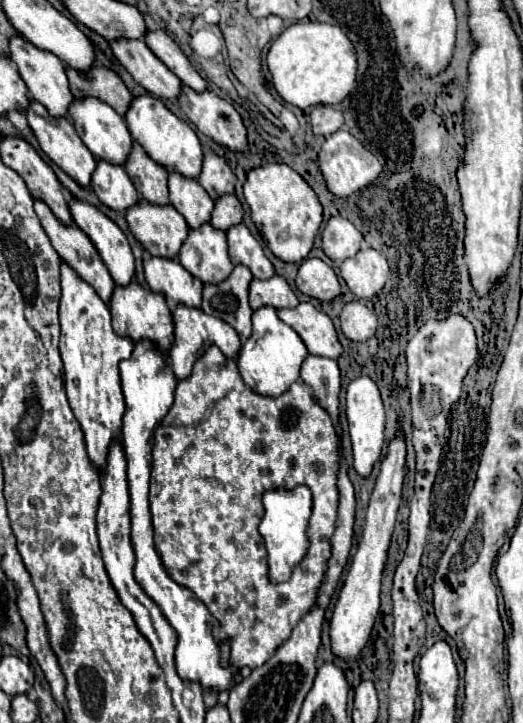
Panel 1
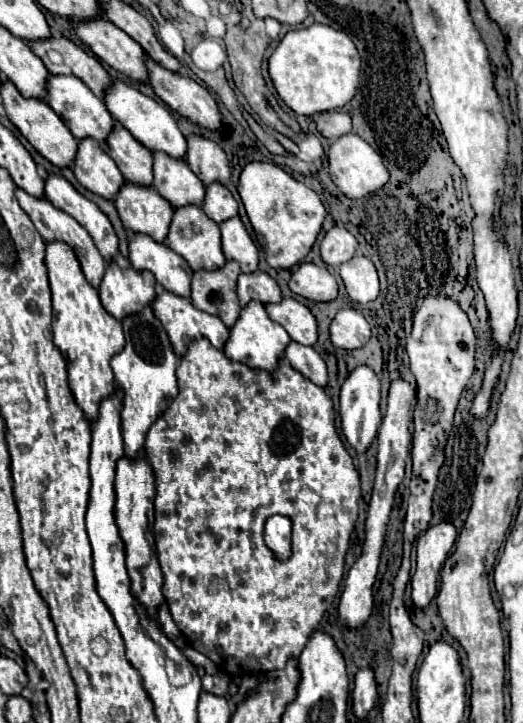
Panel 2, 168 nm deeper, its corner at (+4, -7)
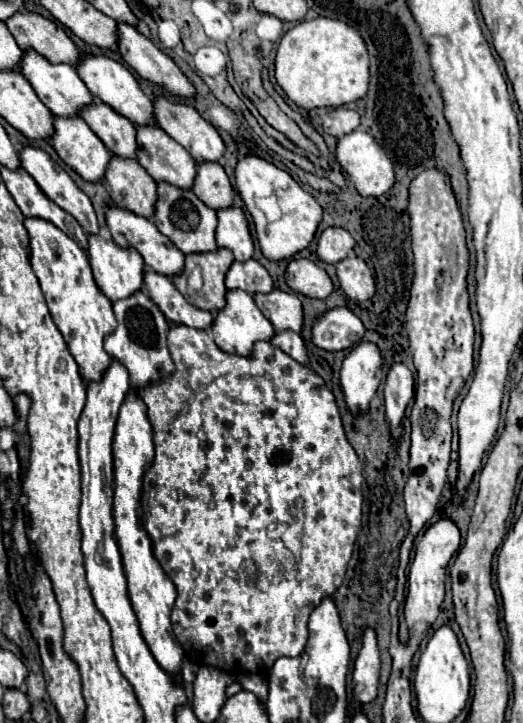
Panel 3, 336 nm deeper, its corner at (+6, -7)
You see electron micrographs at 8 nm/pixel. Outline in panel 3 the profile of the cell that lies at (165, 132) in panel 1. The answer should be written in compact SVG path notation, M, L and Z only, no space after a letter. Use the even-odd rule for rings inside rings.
M84 56L84 64L78 64L76 72L84 80L86 88L96 98L100 98L112 110L116 110L118 114L128 118L134 126L154 126L156 124L156 114L154 114L152 100L142 92L136 78L120 62L116 62L108 56Z

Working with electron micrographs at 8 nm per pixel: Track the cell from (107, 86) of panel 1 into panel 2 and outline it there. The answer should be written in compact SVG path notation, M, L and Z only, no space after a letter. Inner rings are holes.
M50 36L46 40L30 40L28 46L44 62L50 74L78 76L98 98L104 98L104 92L110 86L110 76L98 58L86 54L66 38Z

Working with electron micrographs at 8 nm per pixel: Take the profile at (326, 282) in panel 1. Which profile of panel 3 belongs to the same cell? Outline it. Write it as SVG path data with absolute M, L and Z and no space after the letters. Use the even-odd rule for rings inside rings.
M298 258L288 264L286 284L294 292L310 296L310 298L328 298L330 292L334 290L332 280L326 274L326 270L306 258Z

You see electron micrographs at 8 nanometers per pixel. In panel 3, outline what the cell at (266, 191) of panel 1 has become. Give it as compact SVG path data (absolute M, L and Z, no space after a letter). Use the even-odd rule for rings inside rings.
M246 156L236 166L236 190L254 220L258 244L268 260L292 260L314 240L314 234L322 222L322 208L312 194L302 190L292 180L288 172L258 156Z

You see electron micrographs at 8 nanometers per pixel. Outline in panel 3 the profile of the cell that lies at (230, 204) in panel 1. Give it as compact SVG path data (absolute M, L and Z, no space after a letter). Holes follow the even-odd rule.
M198 164L192 192L212 210L230 208L234 202L232 184L220 164Z

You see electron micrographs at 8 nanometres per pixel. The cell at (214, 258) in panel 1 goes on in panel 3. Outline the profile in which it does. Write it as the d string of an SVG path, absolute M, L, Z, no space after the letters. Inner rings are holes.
M158 184L158 202L156 214L152 218L156 228L172 240L172 244L182 254L204 254L216 252L216 212L208 208L192 190L184 192L180 188L172 188L172 184Z

